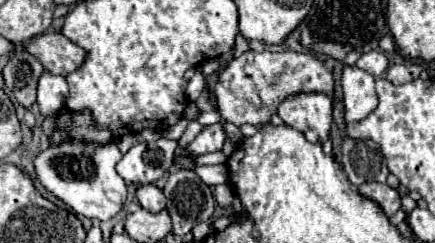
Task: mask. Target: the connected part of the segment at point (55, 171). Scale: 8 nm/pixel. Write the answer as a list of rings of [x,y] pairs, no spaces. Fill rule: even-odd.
[[[64,140],[58,146],[50,144],[48,150],[40,152],[34,160],[38,180],[62,202],[66,202],[76,214],[90,220],[110,220],[114,218],[126,202],[126,184],[116,172],[116,164],[122,158],[116,144],[90,146],[84,142]]]

